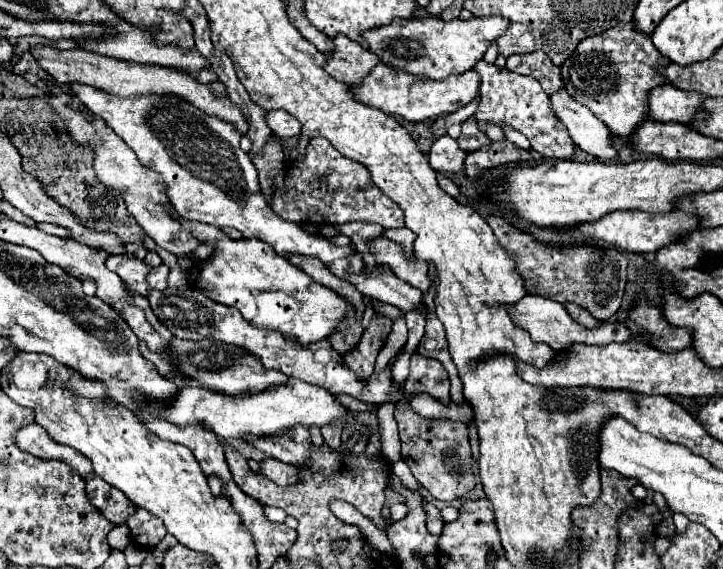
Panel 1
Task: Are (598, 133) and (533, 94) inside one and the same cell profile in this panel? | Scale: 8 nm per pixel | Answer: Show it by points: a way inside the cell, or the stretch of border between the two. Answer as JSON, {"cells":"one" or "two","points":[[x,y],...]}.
{"cells":"two","points":[[549,95],[552,112],[568,129],[570,138],[572,138],[577,147]]}

